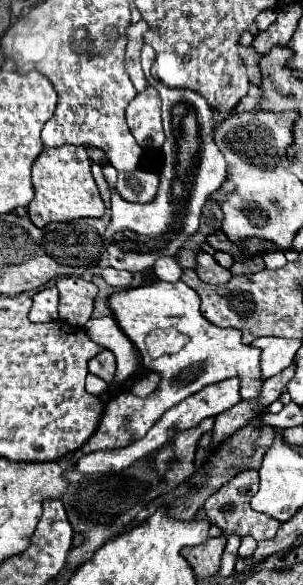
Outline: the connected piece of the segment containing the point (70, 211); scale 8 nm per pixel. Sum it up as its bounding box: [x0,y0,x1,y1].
[27,145,105,227]

